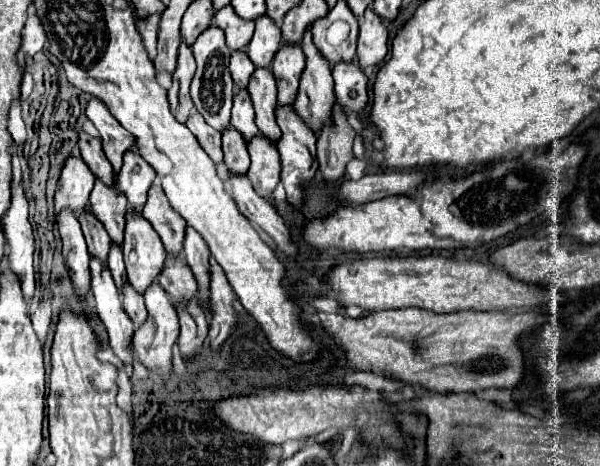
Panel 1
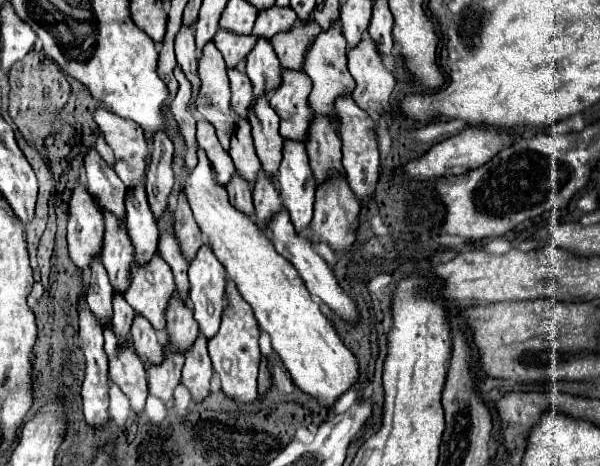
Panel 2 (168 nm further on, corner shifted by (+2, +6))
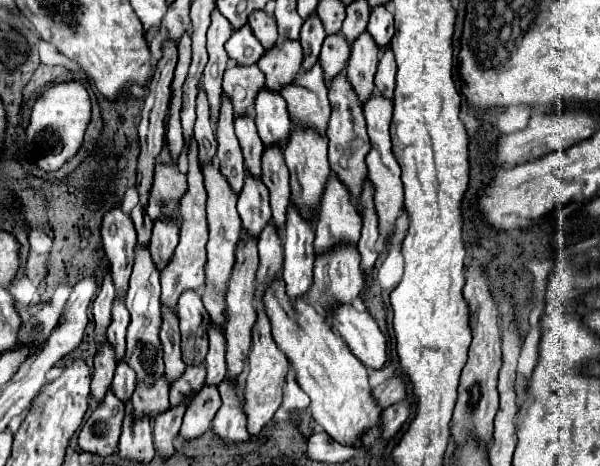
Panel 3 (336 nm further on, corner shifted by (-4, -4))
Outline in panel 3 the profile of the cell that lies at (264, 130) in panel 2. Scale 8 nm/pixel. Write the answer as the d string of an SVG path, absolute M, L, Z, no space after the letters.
M270 150L270 154L262 154L262 182L266 184L270 192L270 208L272 208L272 222L280 234L284 232L286 224L286 210L288 210L288 198L290 198L290 186L288 186L288 170L282 162L282 150Z

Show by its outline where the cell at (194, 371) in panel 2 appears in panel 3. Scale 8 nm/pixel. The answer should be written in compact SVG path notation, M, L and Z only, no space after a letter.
M204 386L188 406L184 414L184 422L180 428L180 436L186 442L198 440L206 430L210 430L210 424L220 408L220 394L214 386Z

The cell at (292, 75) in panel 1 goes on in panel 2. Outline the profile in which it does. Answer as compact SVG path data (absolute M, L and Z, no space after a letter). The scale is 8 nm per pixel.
M282 68L282 82L270 96L270 106L280 116L280 134L290 140L306 140L306 130L312 120L308 92L312 80L304 70Z

